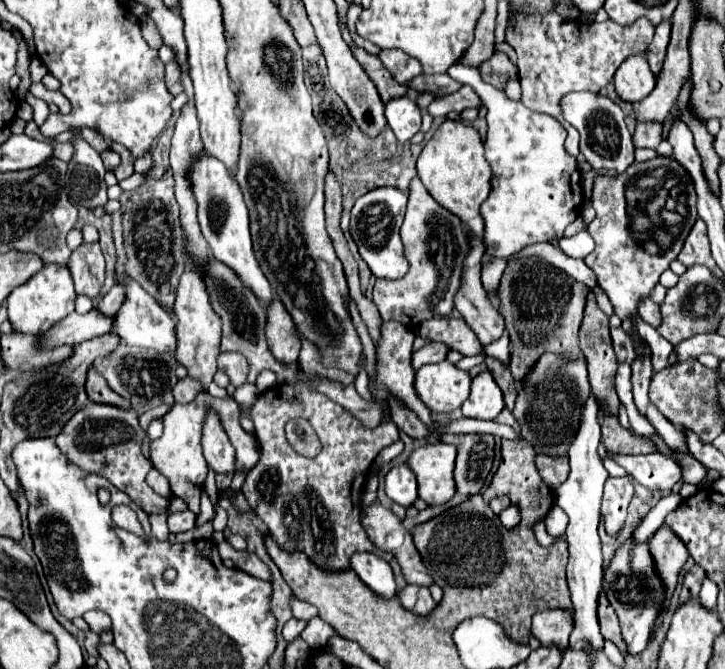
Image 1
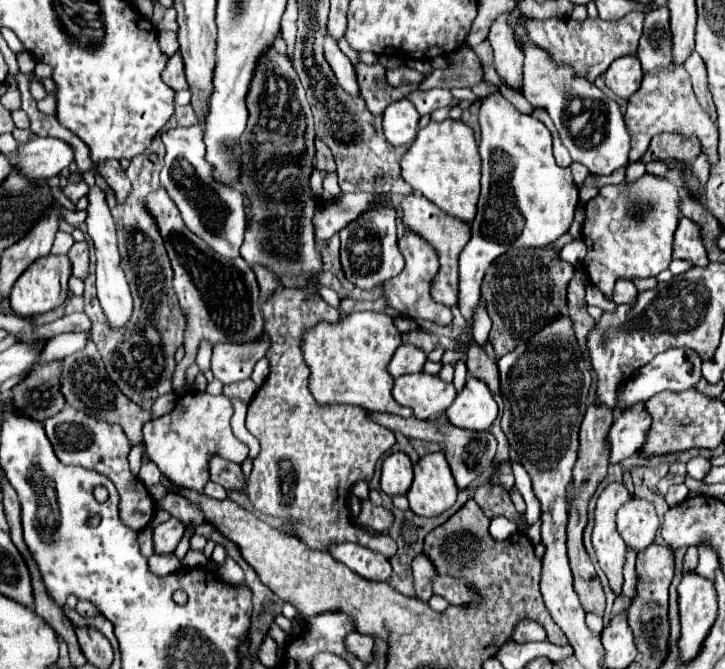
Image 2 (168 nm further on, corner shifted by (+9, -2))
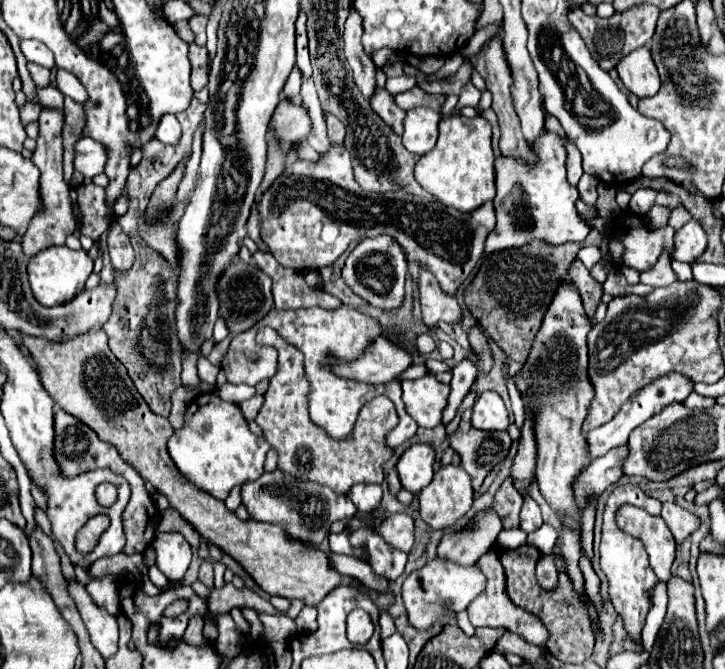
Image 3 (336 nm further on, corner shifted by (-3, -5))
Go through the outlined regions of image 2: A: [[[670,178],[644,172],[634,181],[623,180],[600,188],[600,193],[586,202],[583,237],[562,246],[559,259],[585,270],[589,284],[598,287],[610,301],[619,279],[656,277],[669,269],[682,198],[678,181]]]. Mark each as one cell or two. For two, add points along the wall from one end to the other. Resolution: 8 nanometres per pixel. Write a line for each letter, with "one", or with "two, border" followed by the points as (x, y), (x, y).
A: two, border (582, 237), (586, 251), (581, 268)

